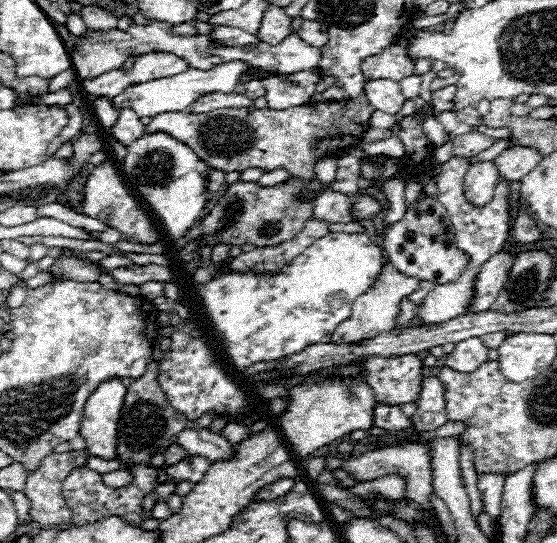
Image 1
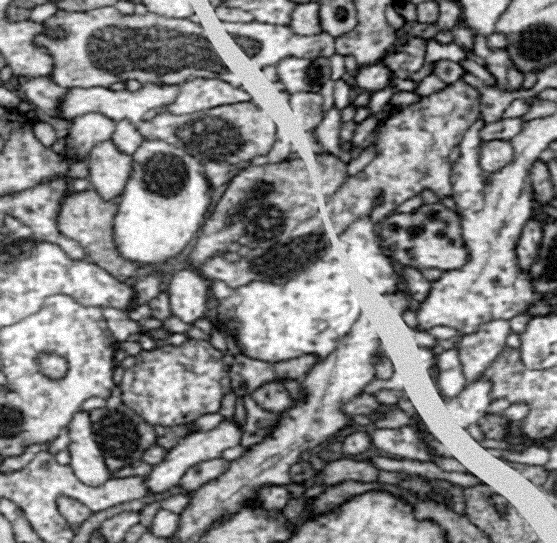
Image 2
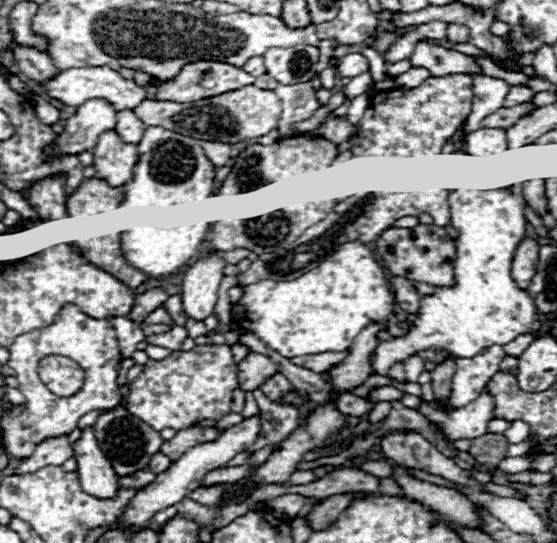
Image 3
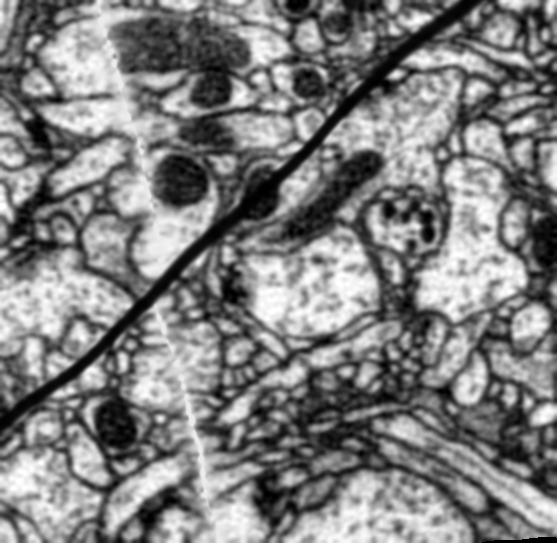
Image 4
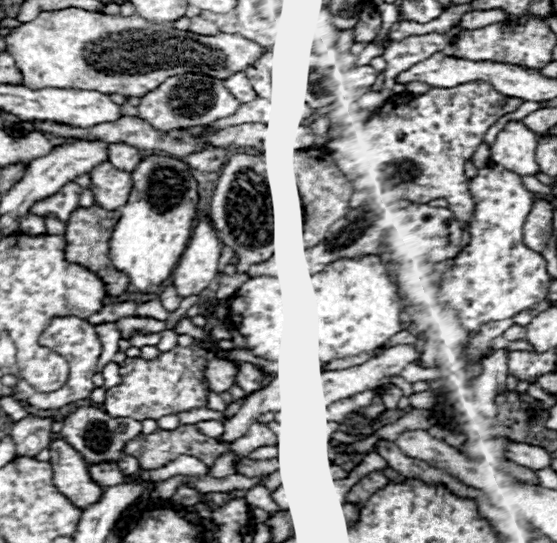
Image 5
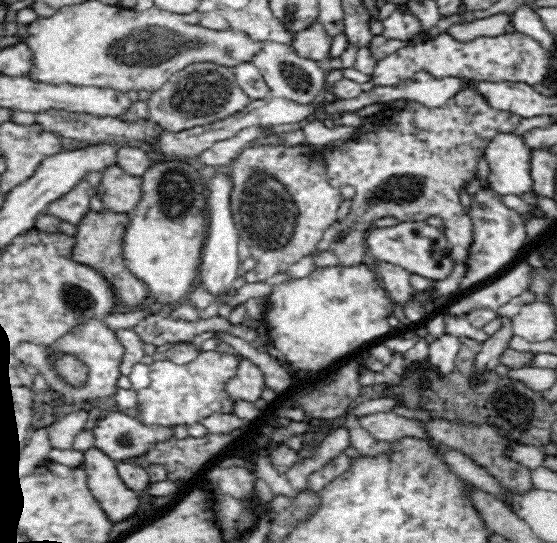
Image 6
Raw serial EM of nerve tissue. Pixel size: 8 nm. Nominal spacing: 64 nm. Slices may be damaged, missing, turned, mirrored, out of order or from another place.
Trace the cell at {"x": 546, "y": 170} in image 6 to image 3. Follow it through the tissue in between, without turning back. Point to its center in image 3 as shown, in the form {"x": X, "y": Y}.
{"x": 533, "y": 189}

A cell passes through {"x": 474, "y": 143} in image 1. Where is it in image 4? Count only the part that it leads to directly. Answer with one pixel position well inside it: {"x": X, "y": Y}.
{"x": 503, "y": 111}

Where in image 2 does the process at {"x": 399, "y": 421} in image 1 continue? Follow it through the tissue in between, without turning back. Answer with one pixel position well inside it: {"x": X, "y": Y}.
{"x": 367, "y": 405}

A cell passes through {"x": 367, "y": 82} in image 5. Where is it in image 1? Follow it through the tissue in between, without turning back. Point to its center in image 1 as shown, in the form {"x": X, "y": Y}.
{"x": 386, "y": 96}

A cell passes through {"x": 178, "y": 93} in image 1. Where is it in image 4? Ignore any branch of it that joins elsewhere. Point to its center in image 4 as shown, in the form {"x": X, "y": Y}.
{"x": 91, "y": 119}

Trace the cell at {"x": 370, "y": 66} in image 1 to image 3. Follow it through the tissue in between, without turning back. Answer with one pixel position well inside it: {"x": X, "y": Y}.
{"x": 402, "y": 48}

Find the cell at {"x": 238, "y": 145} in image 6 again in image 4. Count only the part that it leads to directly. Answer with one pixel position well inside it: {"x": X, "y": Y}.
{"x": 225, "y": 166}

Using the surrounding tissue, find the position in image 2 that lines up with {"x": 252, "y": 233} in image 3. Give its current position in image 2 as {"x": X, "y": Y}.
{"x": 245, "y": 228}

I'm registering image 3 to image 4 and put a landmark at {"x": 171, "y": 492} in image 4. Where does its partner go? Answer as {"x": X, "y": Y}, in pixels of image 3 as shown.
{"x": 177, "y": 505}

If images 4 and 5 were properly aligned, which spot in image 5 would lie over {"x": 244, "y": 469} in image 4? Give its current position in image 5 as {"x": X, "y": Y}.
{"x": 233, "y": 491}

